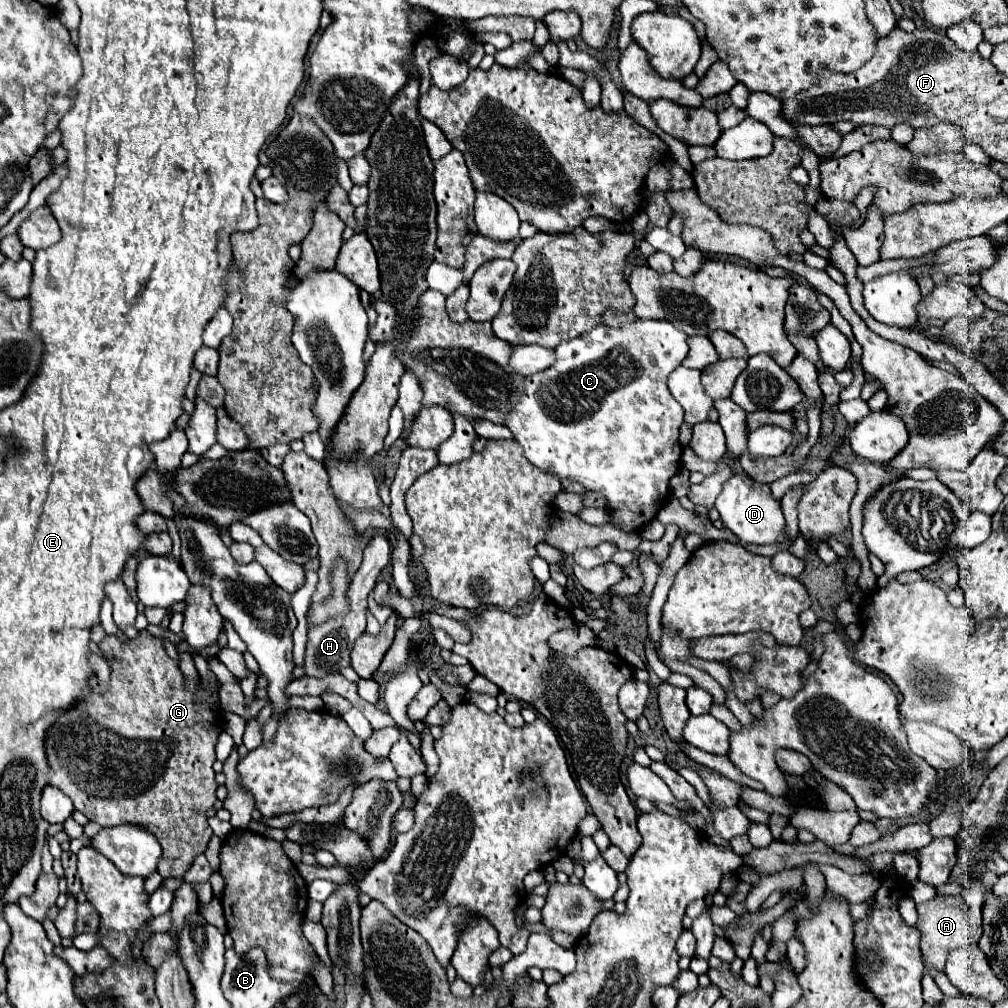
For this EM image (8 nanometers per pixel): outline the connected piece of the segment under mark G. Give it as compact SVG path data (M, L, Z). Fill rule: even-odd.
M142 630L140 636L130 640L126 646L118 644L120 642L114 636L106 636L100 644L106 654L122 662L112 668L108 688L100 692L100 682L94 676L90 680L88 696L64 712L48 732L46 754L52 768L50 784L70 796L76 810L80 810L88 820L98 822L102 828L136 824L152 832L164 850L158 874L162 878L182 878L188 872L188 866L192 866L192 860L206 852L214 834L208 826L206 812L218 802L218 784L214 780L212 764L216 762L215 746L222 724L216 720L210 698L204 690L200 690L198 696L184 690L184 676L178 662L166 654L162 638Z

